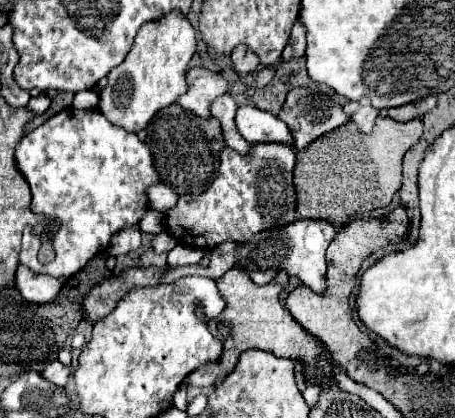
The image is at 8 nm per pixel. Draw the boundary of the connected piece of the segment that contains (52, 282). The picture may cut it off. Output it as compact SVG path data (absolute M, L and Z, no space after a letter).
M18 266L16 270L16 288L28 302L34 304L48 304L56 298L56 294L62 288L62 282L52 276L34 274L26 266Z

